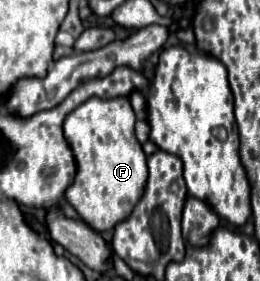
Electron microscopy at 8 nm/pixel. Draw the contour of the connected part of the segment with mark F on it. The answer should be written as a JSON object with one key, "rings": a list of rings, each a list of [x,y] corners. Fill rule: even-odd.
{"rings":[[[90,97],[64,119],[64,137],[76,159],[76,175],[66,189],[66,199],[98,233],[124,221],[146,185],[146,155],[134,135],[134,123],[136,115],[128,97]]]}

